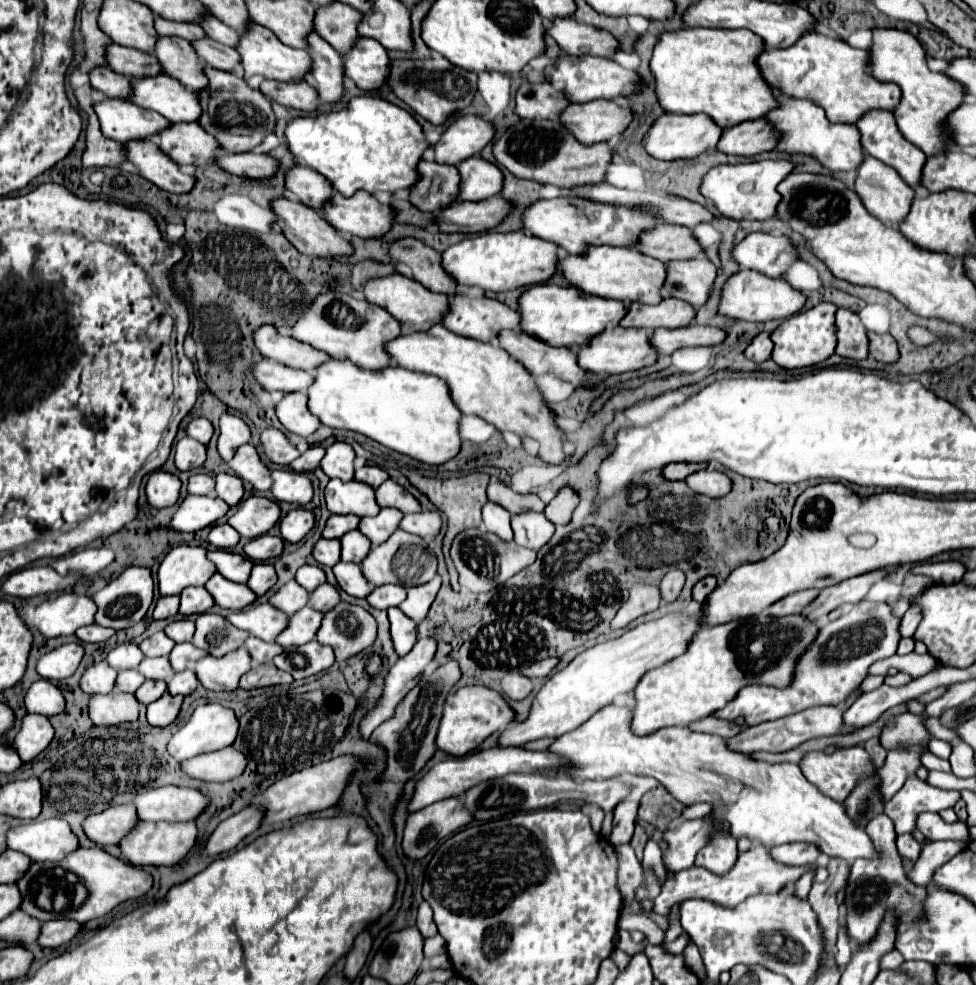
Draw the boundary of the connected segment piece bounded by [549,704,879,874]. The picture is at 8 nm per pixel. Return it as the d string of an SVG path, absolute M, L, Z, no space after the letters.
M605 706L577 730L559 736L549 750L571 764L567 774L575 780L607 780L621 774L651 776L687 806L711 802L715 806L711 816L687 820L675 828L675 832L661 836L661 840L667 842L663 864L673 874L693 866L695 856L707 844L715 822L721 820L731 824L731 834L735 838L747 836L765 848L787 842L809 842L817 844L823 854L839 856L849 862L855 858L879 856L867 832L855 826L855 822L845 814L843 804L823 796L823 792L803 776L799 764L761 762L747 754L729 750L721 736L679 726L661 728L651 736L639 738L631 732L629 706Z

